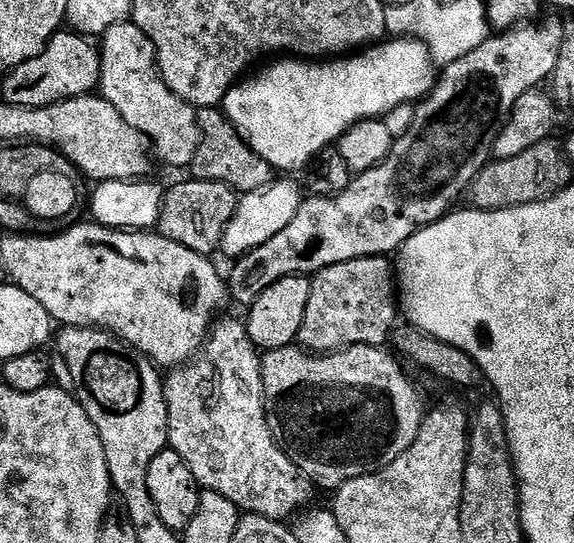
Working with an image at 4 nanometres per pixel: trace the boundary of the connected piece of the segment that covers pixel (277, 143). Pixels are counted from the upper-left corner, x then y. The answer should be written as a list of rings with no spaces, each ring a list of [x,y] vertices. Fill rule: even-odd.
[[[386,39],[341,59],[278,59],[255,77],[247,76],[233,85],[221,103],[226,114],[250,149],[270,164],[271,170],[302,169],[333,146],[358,121],[382,119],[402,106],[429,95],[436,80],[436,64],[424,42]]]

